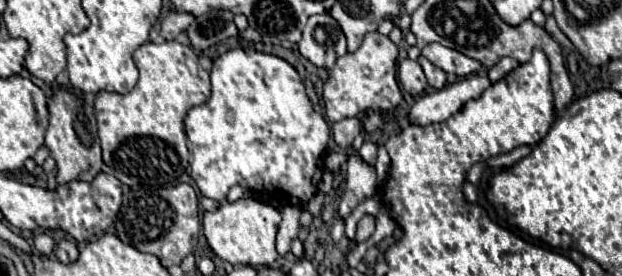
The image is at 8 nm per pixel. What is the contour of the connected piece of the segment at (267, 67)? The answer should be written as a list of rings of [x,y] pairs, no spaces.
[[[231,49],[213,61],[211,69],[211,97],[191,107],[185,117],[185,131],[189,139],[189,151],[193,155],[191,177],[197,183],[203,197],[225,201],[233,185],[247,187],[257,193],[273,193],[287,203],[307,203],[319,187],[323,175],[323,159],[327,153],[329,125],[323,115],[315,113],[309,101],[299,73],[281,57],[261,53],[255,49]]]

